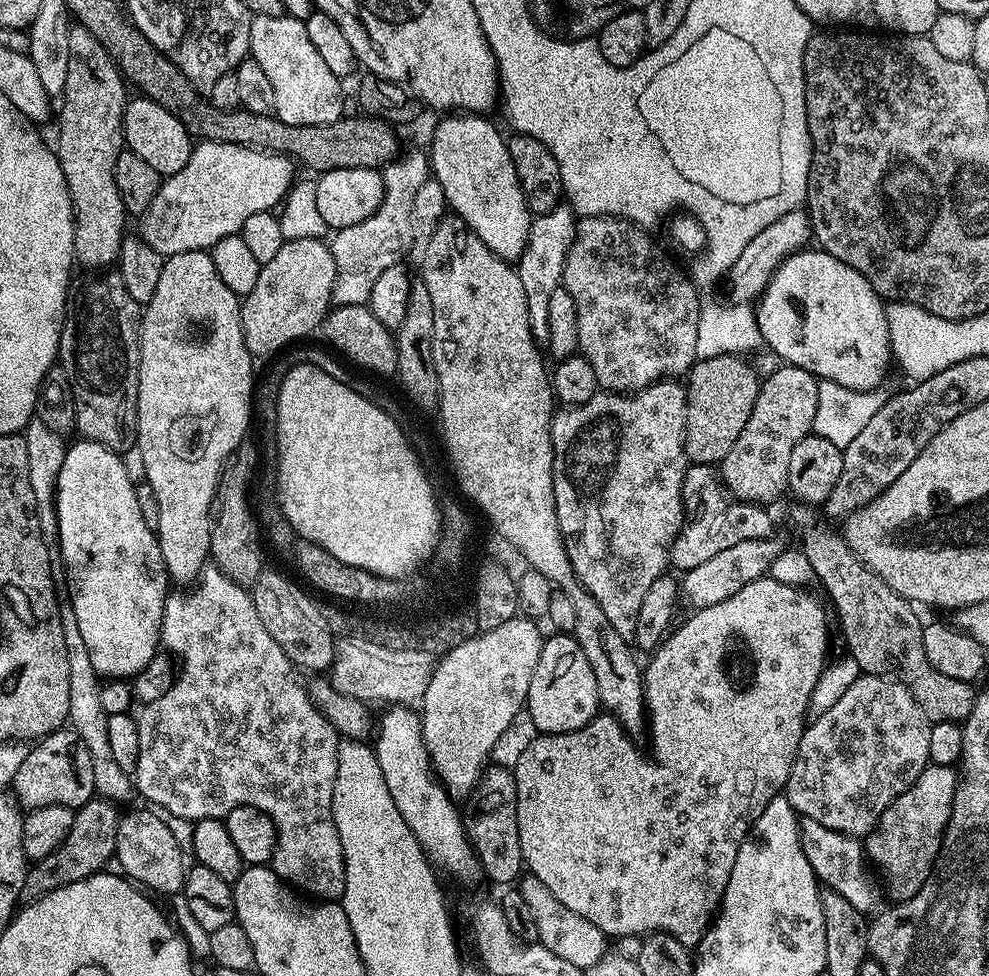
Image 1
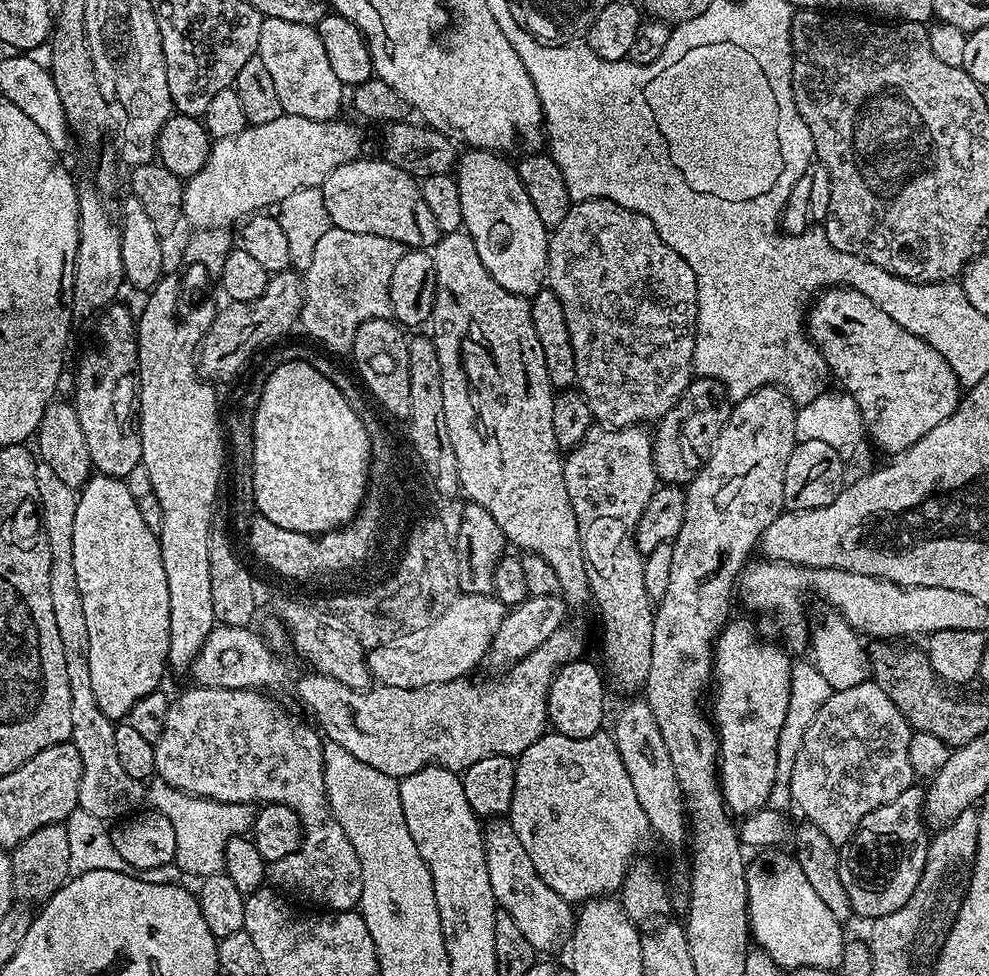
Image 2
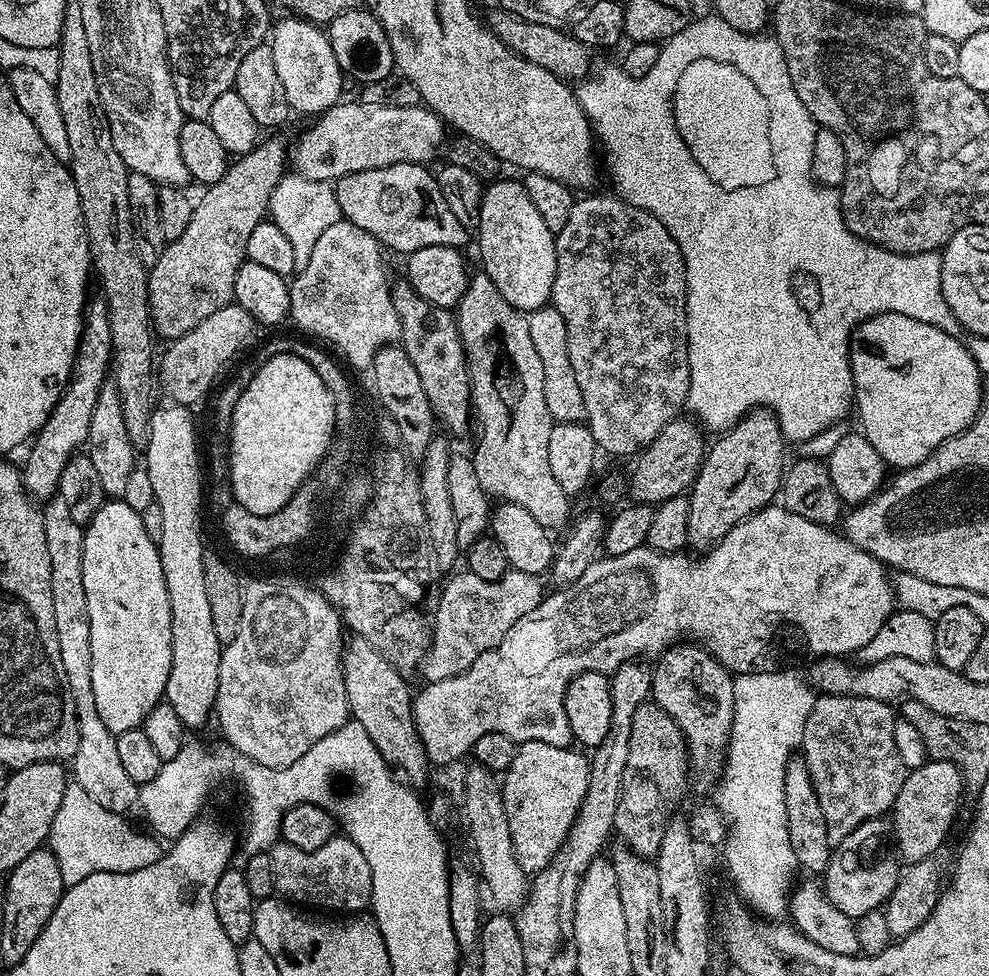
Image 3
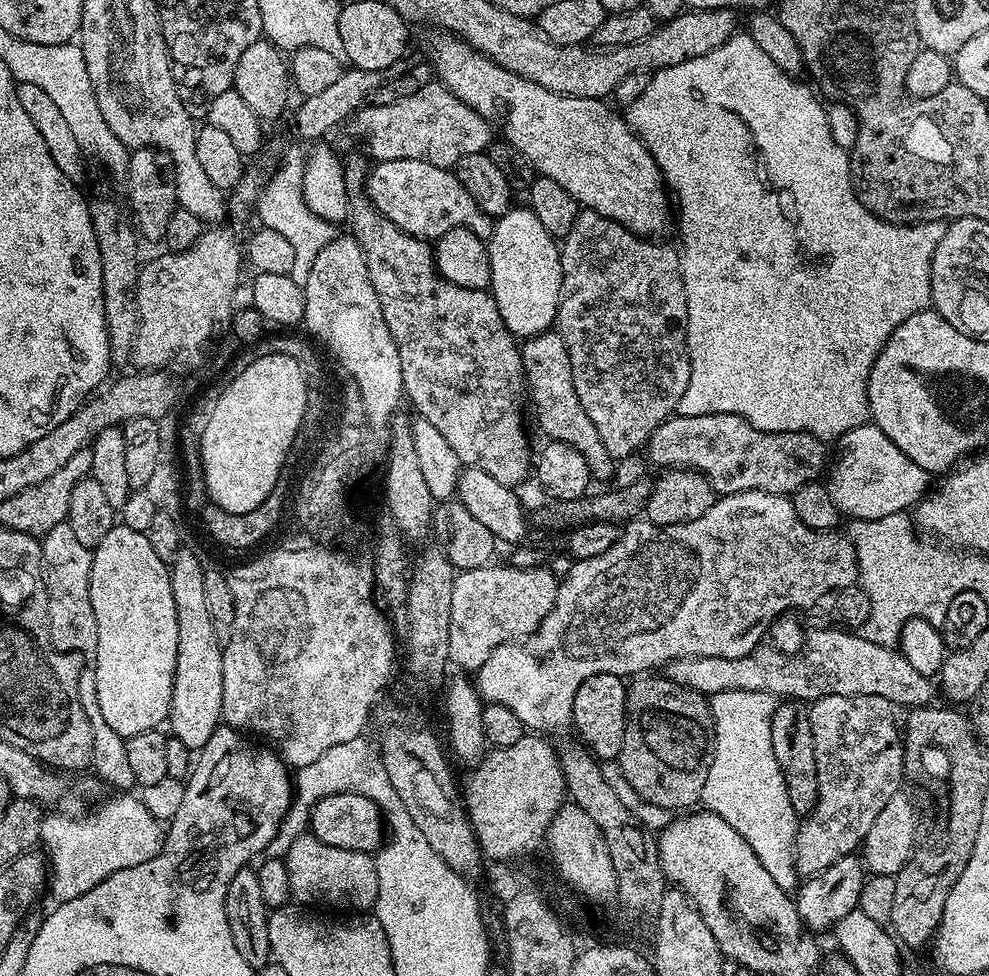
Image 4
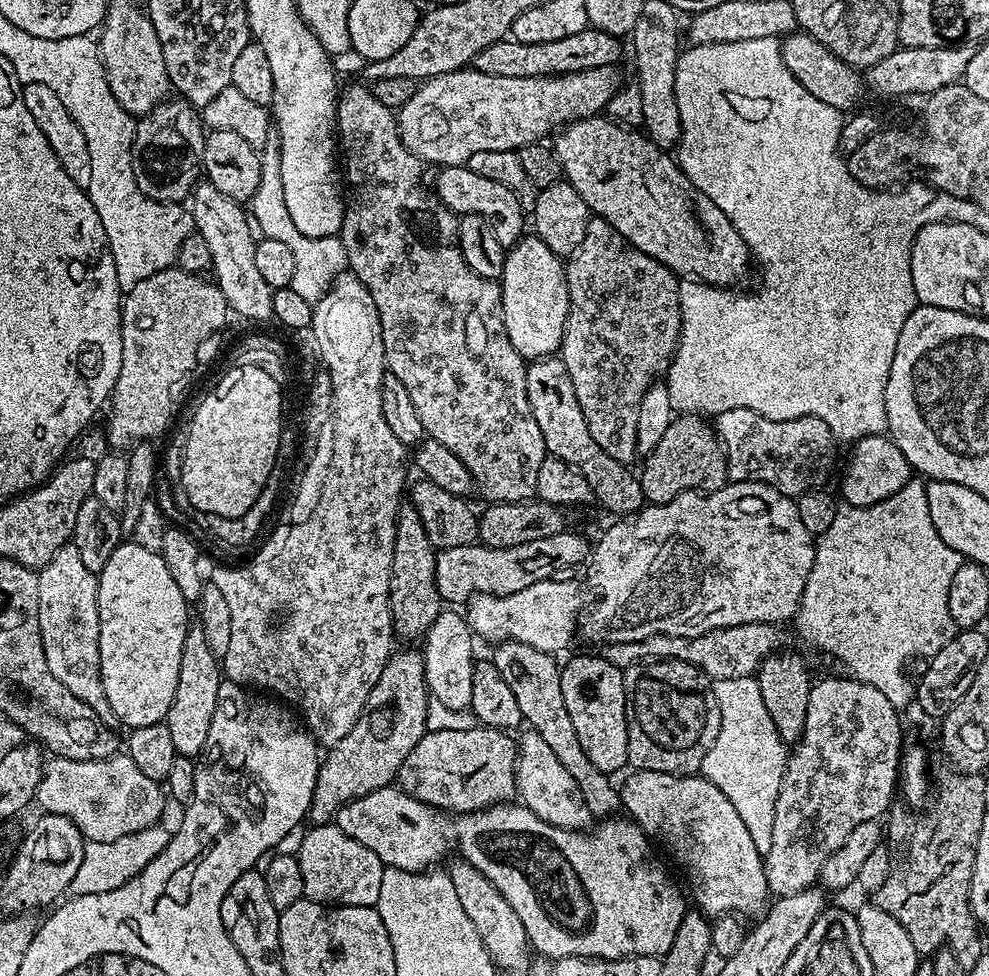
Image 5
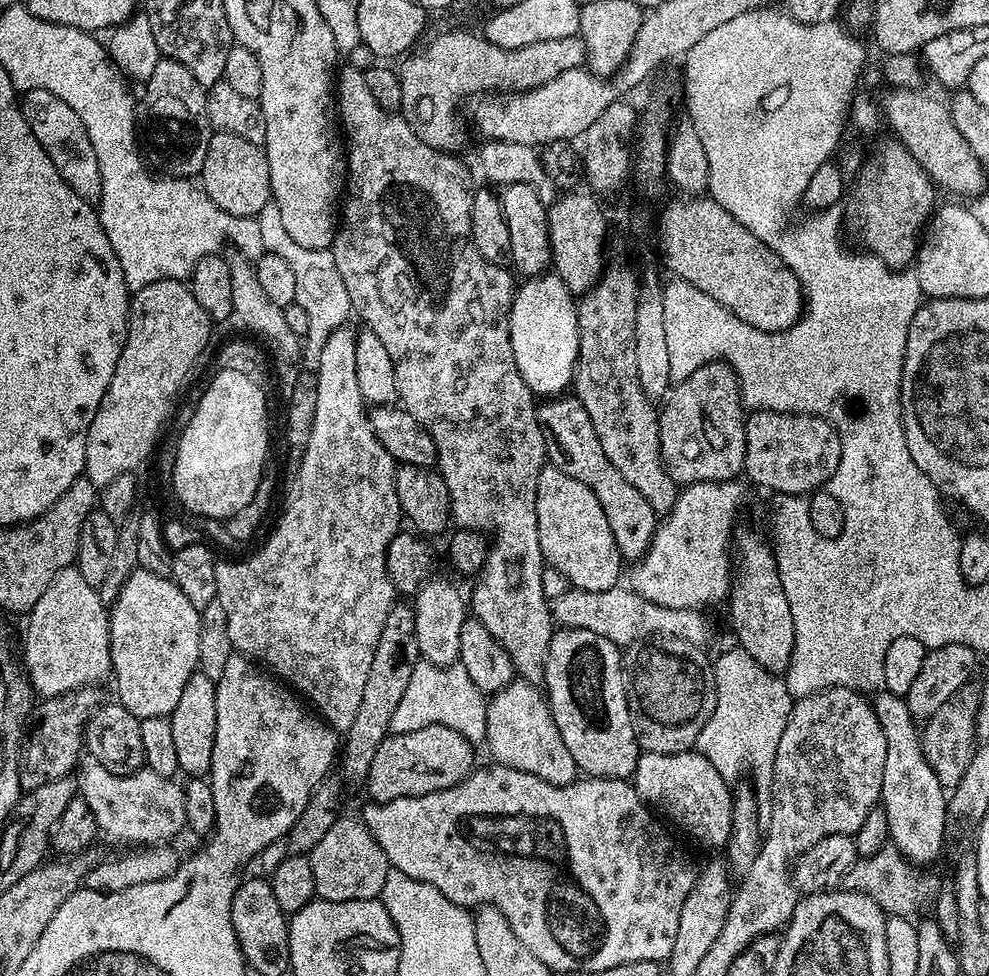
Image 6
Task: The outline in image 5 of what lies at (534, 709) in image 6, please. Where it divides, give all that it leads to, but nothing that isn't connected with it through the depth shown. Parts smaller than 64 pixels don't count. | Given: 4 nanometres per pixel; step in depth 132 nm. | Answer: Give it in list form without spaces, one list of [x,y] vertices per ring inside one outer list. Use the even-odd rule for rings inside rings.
[[[524,730],[524,733],[518,736],[516,790],[525,807],[538,814],[538,818],[559,828],[580,830],[585,827],[584,819],[589,819],[590,813],[584,807],[582,790],[578,790],[578,782],[574,782],[570,770],[566,770],[566,766],[558,762],[557,755],[554,754],[554,750],[550,750],[550,745],[543,740],[542,734],[531,730]]]

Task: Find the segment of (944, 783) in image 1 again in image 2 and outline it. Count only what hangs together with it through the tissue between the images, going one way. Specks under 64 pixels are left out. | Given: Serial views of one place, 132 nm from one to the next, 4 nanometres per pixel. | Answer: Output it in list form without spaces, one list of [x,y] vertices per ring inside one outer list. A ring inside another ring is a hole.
[[[919,786],[902,790],[894,802],[886,802],[886,806],[878,806],[878,810],[866,814],[866,818],[862,818],[856,827],[855,834],[839,849],[842,886],[846,886],[846,898],[850,898],[850,906],[857,917],[868,916],[869,921],[877,920],[880,916],[898,910],[898,906],[906,906],[910,894],[914,894],[914,886],[918,886],[924,873],[930,839],[923,817],[924,794],[925,789]]]

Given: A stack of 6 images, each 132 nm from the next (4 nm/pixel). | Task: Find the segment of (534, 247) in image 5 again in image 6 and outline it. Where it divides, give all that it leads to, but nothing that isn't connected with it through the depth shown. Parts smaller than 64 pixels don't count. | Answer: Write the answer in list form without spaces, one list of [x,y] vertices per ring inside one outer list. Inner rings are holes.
[[[555,274],[525,279],[516,289],[512,312],[508,316],[510,342],[514,362],[522,382],[536,398],[555,398],[569,391],[576,375],[576,359],[580,345],[577,297]],[[524,283],[524,284],[523,284]]]

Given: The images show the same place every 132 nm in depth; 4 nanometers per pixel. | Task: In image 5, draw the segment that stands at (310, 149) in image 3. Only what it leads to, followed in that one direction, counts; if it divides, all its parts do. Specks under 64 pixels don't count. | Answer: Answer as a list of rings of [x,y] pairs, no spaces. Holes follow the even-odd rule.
[[[469,66],[450,74],[438,74],[423,81],[410,102],[399,108],[400,141],[415,156],[435,166],[463,165],[482,150],[515,152],[528,144],[541,143],[548,138],[544,136],[551,137],[557,130],[576,120],[601,115],[607,109],[610,98],[614,98],[622,86],[620,70],[616,66],[598,66],[598,70],[567,72],[565,76],[491,76]]]

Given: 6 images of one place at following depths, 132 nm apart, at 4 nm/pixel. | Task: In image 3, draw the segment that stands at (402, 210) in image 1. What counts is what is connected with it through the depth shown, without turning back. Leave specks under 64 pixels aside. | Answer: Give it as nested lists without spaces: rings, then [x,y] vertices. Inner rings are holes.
[[[342,218],[334,222],[334,226],[329,226],[322,238],[318,238],[310,254],[310,262],[295,273],[290,284],[291,323],[309,332],[309,337],[321,336],[329,340],[354,367],[364,370],[371,369],[372,359],[378,350],[395,345],[400,339],[400,319],[398,310],[394,310],[392,284],[384,269],[384,255],[385,249],[370,234],[366,234],[366,230]]]

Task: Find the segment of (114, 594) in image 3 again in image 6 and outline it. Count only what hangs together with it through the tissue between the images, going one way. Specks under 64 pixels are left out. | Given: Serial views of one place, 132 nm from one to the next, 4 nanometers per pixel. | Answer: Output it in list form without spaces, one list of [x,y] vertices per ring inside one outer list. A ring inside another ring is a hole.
[[[137,570],[111,605],[108,617],[112,643],[115,699],[141,720],[171,717],[186,682],[199,665],[200,609],[178,590],[171,578]]]

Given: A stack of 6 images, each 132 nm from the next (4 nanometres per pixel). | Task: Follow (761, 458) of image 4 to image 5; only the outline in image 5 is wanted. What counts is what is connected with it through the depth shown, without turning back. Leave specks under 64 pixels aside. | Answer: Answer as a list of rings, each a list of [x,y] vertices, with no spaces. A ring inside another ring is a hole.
[[[739,408],[721,412],[715,417],[714,427],[724,448],[729,481],[757,480],[793,498],[829,483],[828,475],[836,464],[838,441],[822,418],[775,420],[754,410]]]

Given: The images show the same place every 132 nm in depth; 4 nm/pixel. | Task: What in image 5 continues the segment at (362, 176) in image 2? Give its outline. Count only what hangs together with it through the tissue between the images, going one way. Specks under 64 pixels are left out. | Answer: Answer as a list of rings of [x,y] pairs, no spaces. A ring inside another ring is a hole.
[[[444,166],[439,169],[434,183],[434,191],[457,217],[478,214],[490,222],[498,242],[507,250],[514,247],[526,232],[526,210],[520,199],[502,182],[494,182],[494,178],[482,178],[482,174],[474,174],[467,166]]]

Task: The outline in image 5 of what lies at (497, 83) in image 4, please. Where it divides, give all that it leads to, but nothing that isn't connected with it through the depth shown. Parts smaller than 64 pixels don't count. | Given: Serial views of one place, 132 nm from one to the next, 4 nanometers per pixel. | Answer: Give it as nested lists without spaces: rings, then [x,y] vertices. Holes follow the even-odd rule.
[[[601,114],[576,120],[559,129],[555,140],[554,151],[563,179],[582,194],[582,202],[586,202],[593,217],[610,222],[610,226],[642,250],[642,254],[650,254],[650,258],[662,262],[662,266],[676,273],[677,277],[695,278],[701,284],[736,286],[739,280],[747,278],[750,249],[742,234],[734,230],[734,222],[730,222],[730,218],[726,218],[726,214],[722,214],[722,210],[718,210],[718,206],[714,206],[714,202],[706,198],[690,178],[686,178],[677,157],[659,148],[643,131],[617,124]]]

